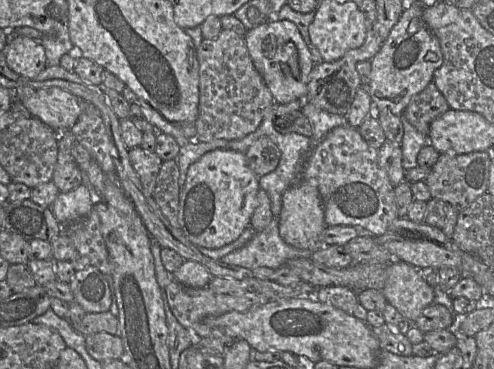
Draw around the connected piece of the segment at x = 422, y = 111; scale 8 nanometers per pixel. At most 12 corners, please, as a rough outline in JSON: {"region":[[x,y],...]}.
{"region":[[431,82],[402,115],[424,136],[450,106]]}

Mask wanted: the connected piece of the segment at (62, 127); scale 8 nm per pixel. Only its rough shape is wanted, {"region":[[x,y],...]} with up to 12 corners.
{"region":[[58,87],[20,100],[57,134],[70,131],[80,99]]}

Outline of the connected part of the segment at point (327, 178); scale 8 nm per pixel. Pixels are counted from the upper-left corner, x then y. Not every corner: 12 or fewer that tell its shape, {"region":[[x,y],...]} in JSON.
{"region":[[349,124],[313,147],[302,179],[326,226],[383,235],[399,219],[378,150]]}

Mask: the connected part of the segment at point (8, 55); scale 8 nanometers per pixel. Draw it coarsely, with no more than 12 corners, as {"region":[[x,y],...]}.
{"region":[[9,39],[5,58],[15,73],[35,78],[47,67],[43,45]]}

